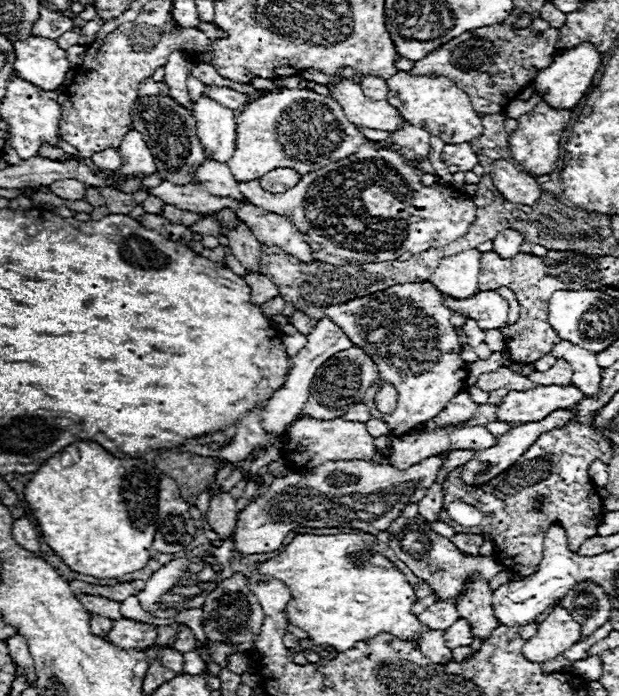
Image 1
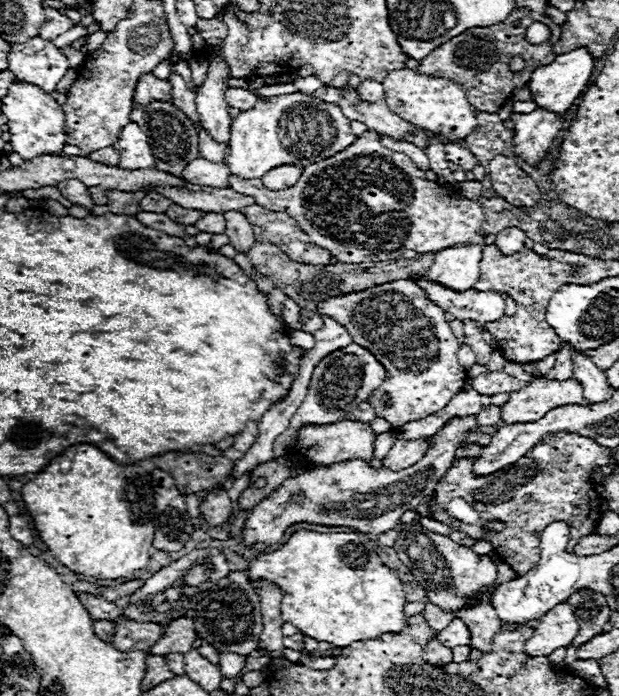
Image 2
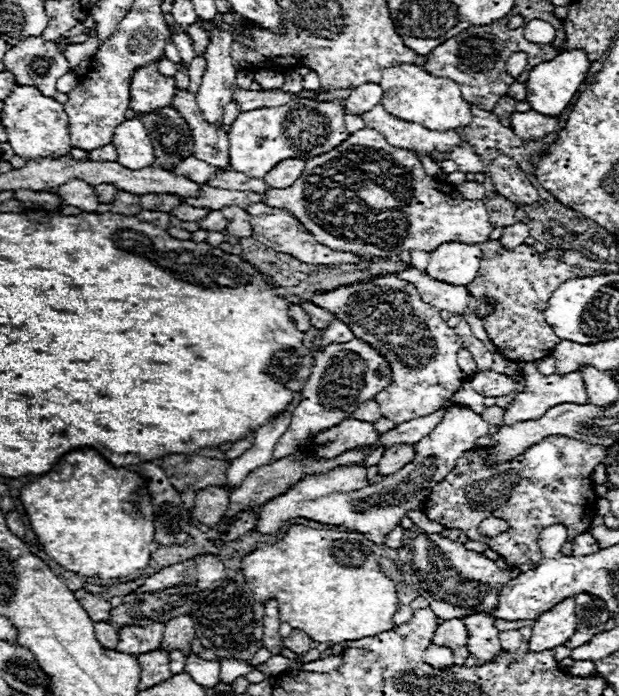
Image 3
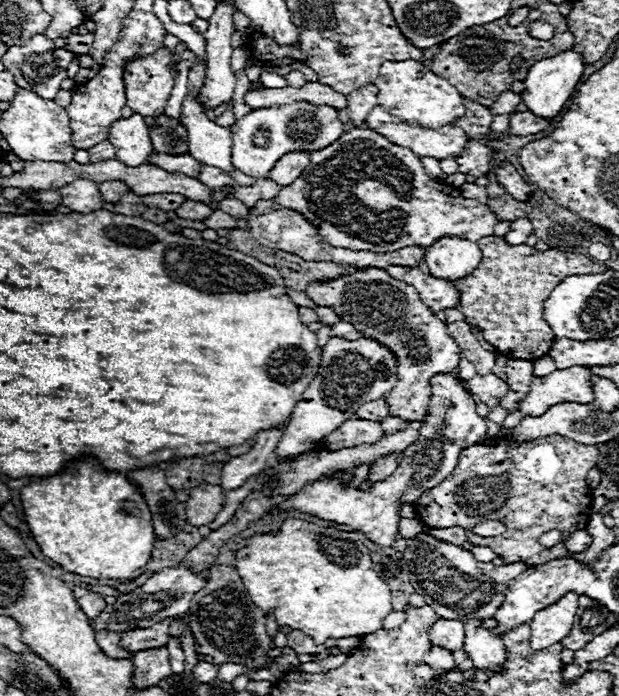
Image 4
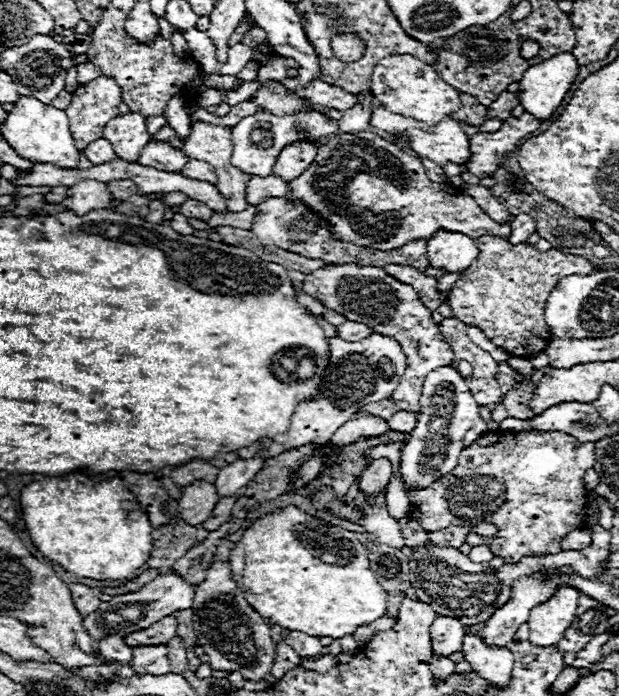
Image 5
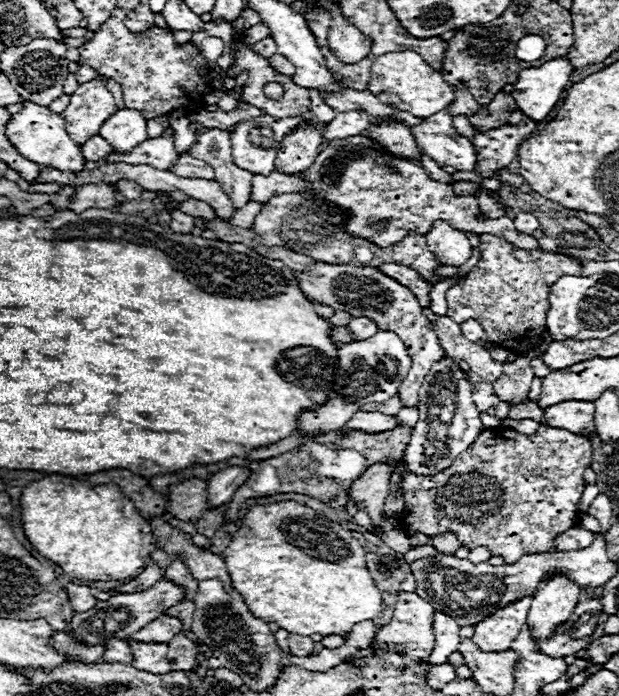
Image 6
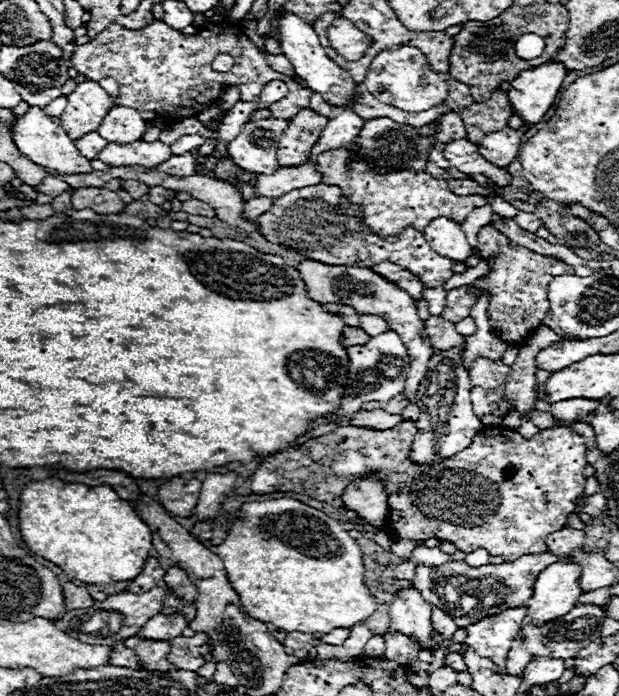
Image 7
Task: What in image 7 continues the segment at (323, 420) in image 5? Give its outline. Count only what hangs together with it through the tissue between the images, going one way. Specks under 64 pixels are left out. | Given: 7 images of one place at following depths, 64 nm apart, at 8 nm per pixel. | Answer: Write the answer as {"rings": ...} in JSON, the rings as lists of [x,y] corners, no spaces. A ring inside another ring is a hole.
{"rings":[[[392,330],[370,338],[362,346],[346,346],[346,354],[348,354],[348,382],[344,386],[344,396],[342,396],[338,412],[332,414],[326,420],[326,424],[334,422],[334,420],[340,420],[344,416],[352,416],[366,402],[372,402],[372,400],[388,402],[390,398],[402,394],[404,382],[408,378],[410,356],[406,354],[406,346],[400,340],[400,336]]]}

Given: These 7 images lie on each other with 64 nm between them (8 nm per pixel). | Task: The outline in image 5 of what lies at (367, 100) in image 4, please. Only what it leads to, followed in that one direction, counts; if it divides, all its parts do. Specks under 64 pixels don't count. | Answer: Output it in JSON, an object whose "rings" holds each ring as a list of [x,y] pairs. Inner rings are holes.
{"rings":[[[372,92],[358,94],[358,106],[352,106],[344,112],[344,116],[338,120],[340,132],[362,132],[370,126],[370,114],[372,114],[374,98]]]}

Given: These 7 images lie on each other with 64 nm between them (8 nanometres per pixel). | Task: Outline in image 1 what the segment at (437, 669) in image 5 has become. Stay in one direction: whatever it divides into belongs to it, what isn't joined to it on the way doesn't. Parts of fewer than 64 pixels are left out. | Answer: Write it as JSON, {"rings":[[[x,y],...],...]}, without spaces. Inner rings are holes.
{"rings":[[[298,534],[280,556],[262,562],[258,572],[284,582],[292,590],[292,600],[286,608],[288,622],[302,628],[316,646],[326,644],[342,652],[354,642],[390,632],[402,640],[418,640],[418,650],[434,664],[452,660],[444,632],[424,626],[412,614],[418,598],[404,574],[386,556],[366,546],[358,534]]]}

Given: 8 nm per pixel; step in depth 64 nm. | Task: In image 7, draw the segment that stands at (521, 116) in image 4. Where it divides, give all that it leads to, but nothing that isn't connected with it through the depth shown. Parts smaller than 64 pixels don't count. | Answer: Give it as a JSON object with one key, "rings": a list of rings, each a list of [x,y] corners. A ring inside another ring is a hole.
{"rings":[[[524,124],[518,130],[506,126],[506,130],[486,134],[486,138],[482,138],[482,144],[478,144],[478,152],[494,166],[506,168],[518,156],[518,150],[522,146],[522,136],[526,134],[526,130],[528,130],[528,124]]]}

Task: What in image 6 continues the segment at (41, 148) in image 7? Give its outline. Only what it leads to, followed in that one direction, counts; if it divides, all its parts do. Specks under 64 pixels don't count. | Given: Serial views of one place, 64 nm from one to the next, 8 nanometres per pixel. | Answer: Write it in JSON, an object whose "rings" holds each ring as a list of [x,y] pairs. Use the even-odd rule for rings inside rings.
{"rings":[[[24,100],[24,108],[10,118],[6,124],[6,138],[18,146],[20,154],[26,154],[26,159],[44,166],[54,166],[56,170],[84,170],[84,156],[74,140],[66,132],[66,120],[62,114],[50,112],[46,106],[38,106],[30,100]]]}

